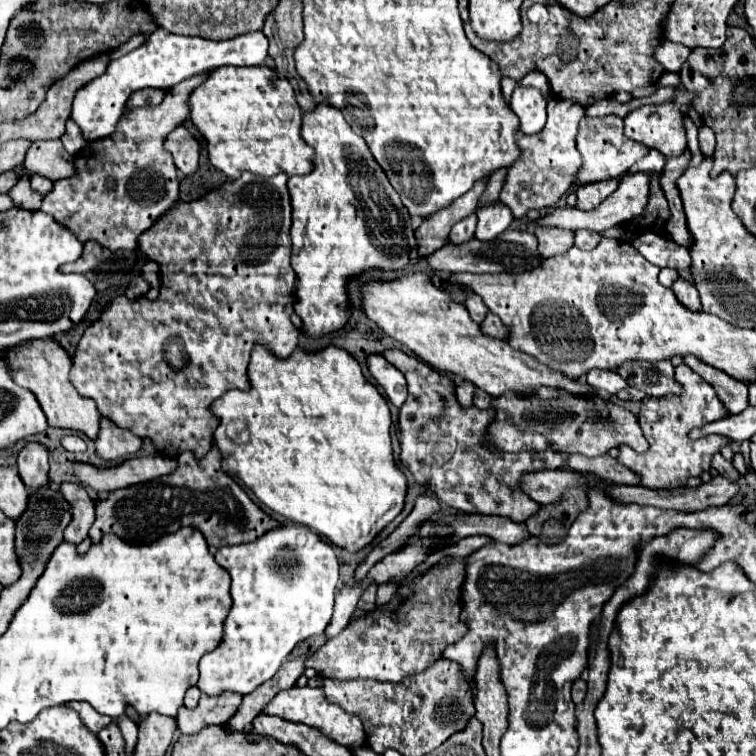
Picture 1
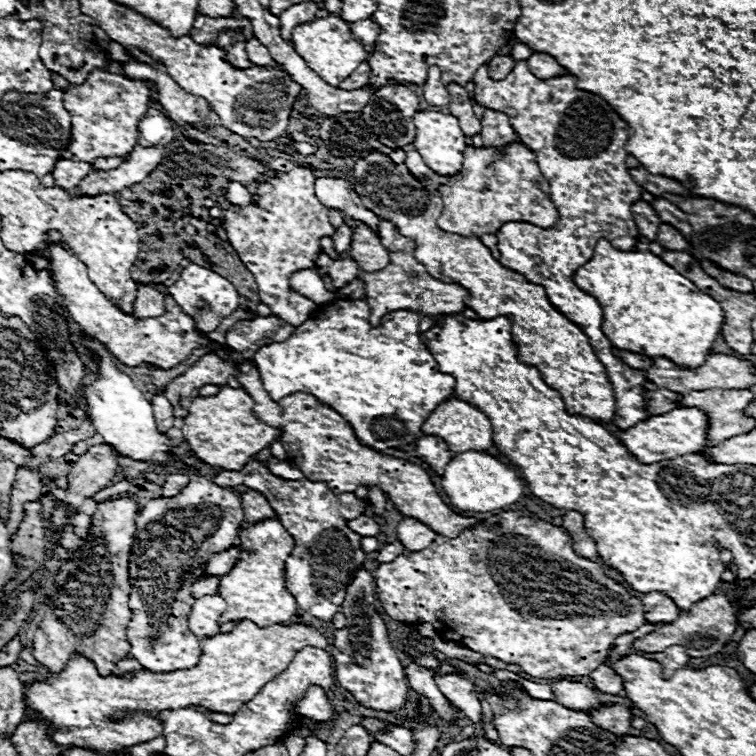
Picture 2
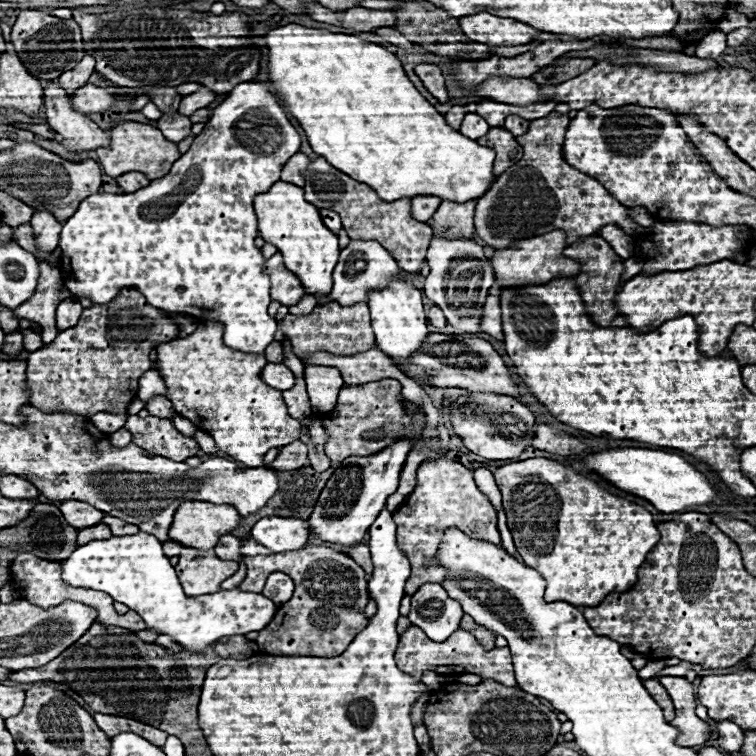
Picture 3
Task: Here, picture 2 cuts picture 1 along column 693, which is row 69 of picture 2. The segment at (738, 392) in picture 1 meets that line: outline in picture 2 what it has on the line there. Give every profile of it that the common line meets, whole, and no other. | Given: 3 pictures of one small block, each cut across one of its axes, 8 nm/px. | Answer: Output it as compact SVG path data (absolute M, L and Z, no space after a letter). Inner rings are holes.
M360 64L346 80L342 80L342 84L338 84L338 88L364 88L368 86L368 64Z

